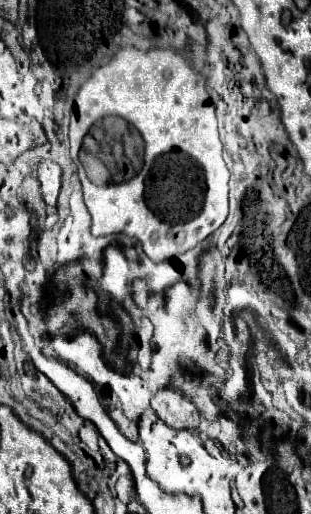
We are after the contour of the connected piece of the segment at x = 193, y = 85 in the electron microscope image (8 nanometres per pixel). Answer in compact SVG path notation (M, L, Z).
M137 48L119 50L111 62L95 70L95 74L81 86L75 98L69 126L71 158L75 162L79 162L83 134L87 134L87 130L107 114L119 114L119 118L127 118L127 122L131 122L139 134L143 134L147 150L143 170L131 178L131 182L123 182L119 186L95 186L87 174L83 174L83 166L79 166L83 198L93 218L91 232L93 236L127 234L141 242L145 254L153 262L169 262L203 242L225 222L229 212L229 170L221 156L215 108L205 92L205 78L193 72L189 62L171 48L151 48L149 52L141 52Z

